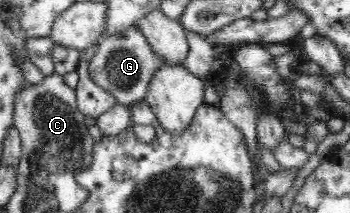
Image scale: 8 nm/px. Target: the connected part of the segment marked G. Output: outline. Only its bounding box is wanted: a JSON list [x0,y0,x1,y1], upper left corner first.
[88,25,166,105]

